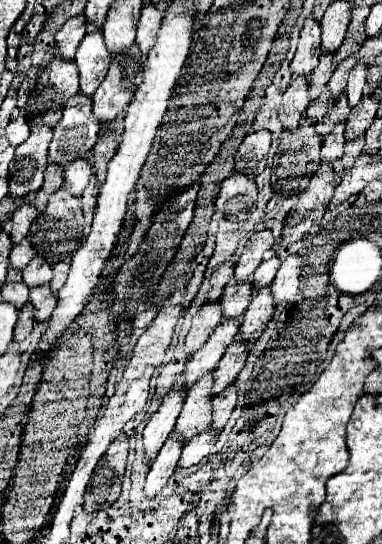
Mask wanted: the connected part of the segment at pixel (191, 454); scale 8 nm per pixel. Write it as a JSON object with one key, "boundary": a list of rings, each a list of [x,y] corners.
{"boundary":[[[212,428],[204,430],[204,432],[198,434],[196,438],[192,438],[192,440],[184,446],[184,450],[182,450],[178,468],[180,468],[180,470],[188,470],[188,468],[192,468],[194,464],[198,464],[200,458],[206,458],[206,456],[210,454],[210,450],[214,448],[216,438],[218,438],[218,432],[214,432]]]}

